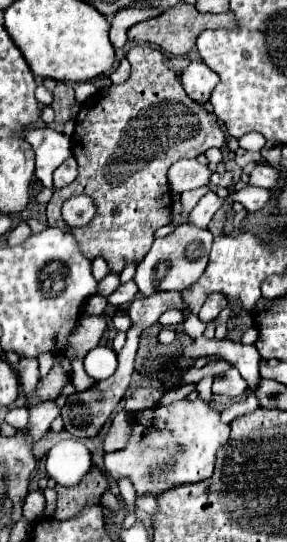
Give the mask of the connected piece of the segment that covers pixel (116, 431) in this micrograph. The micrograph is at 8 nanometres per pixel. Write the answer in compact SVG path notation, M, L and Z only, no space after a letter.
M120 411L114 421L112 427L104 439L104 449L106 451L120 451L126 447L126 441L130 437L130 425L132 425L132 415L126 411Z

